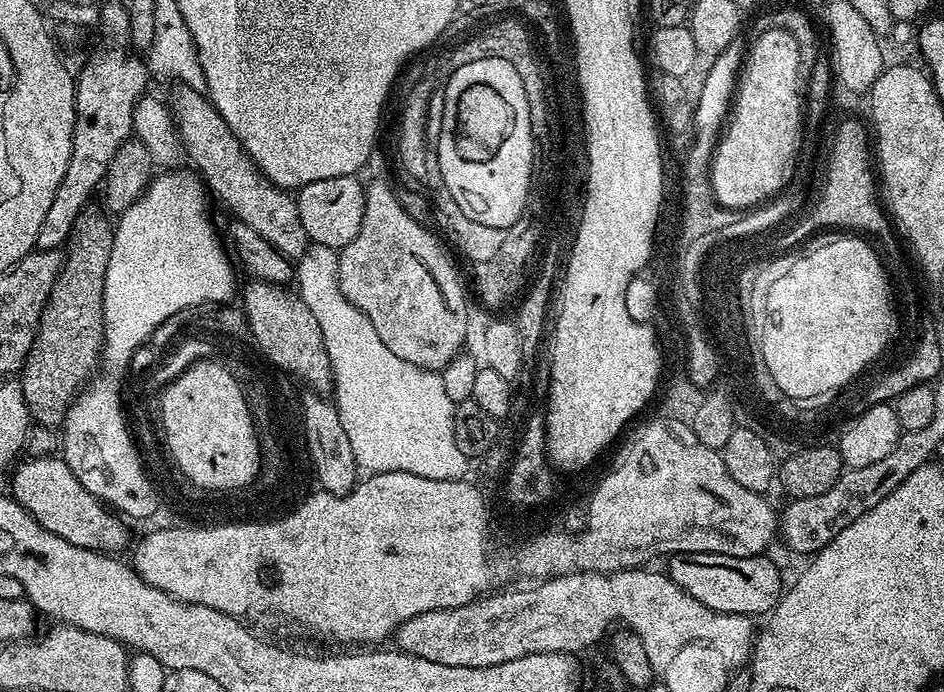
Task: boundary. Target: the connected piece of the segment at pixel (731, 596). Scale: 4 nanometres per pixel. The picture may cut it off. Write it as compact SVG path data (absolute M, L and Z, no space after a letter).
M678 552L667 557L666 575L710 610L760 618L776 607L782 595L780 568L768 558L764 554L738 558L713 552Z

